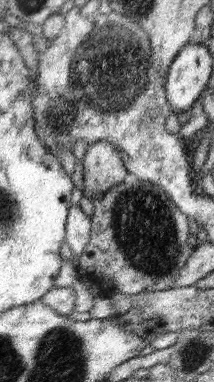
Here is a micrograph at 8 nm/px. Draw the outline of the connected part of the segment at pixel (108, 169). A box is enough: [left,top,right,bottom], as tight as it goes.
[81,142,129,200]

